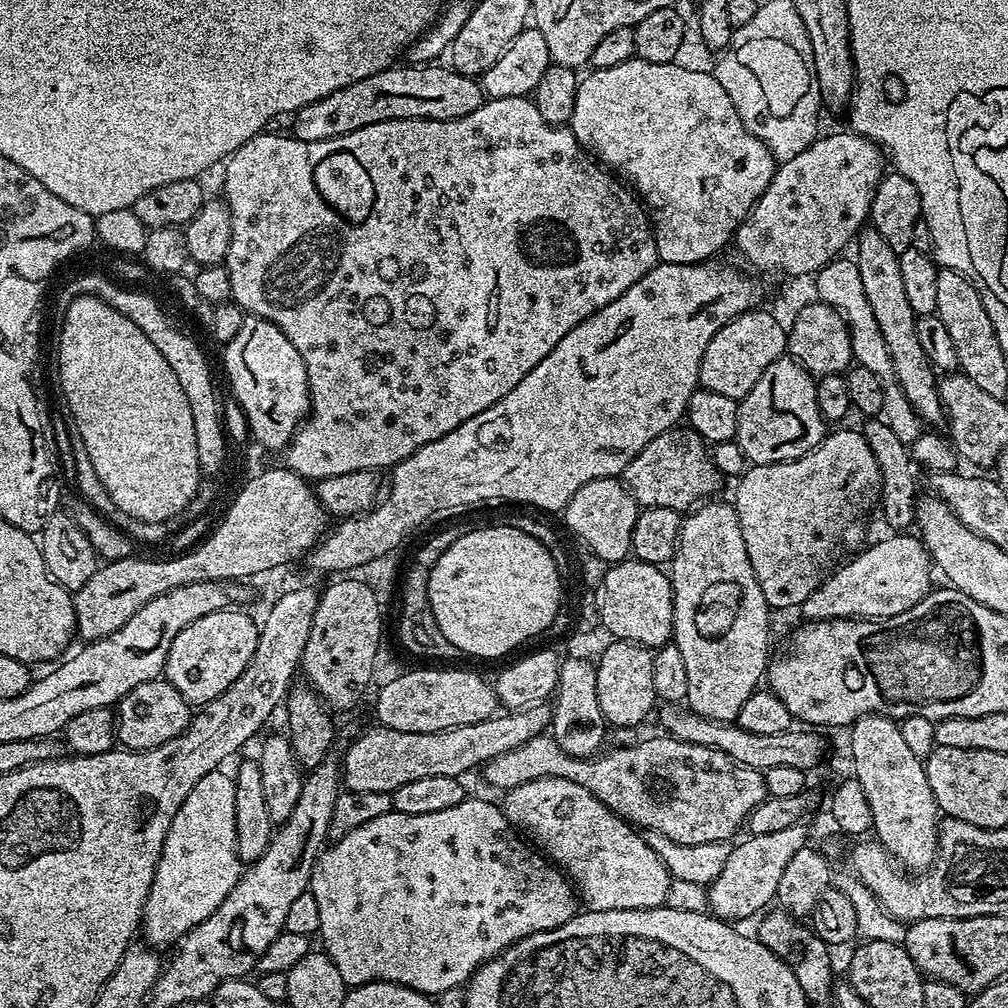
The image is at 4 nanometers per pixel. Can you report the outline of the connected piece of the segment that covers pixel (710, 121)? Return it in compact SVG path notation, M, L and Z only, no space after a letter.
M633 58L627 60L622 66L597 68L589 73L589 76L585 80L583 77L576 86L574 114L570 127L577 142L591 153L601 165L615 170L621 177L629 176L632 179L631 187L638 193L639 199L643 201L650 213L650 223L656 237L656 255L663 263L699 264L705 260L713 259L717 255L715 252L727 240L729 243L733 239L736 229L743 224L752 207L759 202L761 194L767 190L768 183L771 182L772 175L778 167L770 148L766 147L754 134L750 134L750 130L746 130L738 110L734 110L734 102L730 102L726 90L722 90L722 86L716 81L716 77L711 71L695 73L679 68L672 63L651 64L645 60Z

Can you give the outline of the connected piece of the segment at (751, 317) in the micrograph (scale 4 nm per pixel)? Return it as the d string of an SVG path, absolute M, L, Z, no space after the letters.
M749 310L741 316L735 316L729 324L722 326L722 330L718 330L718 334L714 334L714 338L710 338L706 346L706 354L702 354L699 387L709 388L714 394L726 394L726 398L734 398L739 402L746 394L750 394L754 382L762 378L762 370L766 370L766 366L770 366L770 362L774 362L779 356L785 355L788 347L786 328L779 323L771 311L756 311Z

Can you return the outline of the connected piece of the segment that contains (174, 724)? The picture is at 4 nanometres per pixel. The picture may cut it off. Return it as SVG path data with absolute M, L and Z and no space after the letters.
M157 678L150 682L142 682L142 686L134 686L134 690L130 690L130 694L126 694L120 700L115 739L119 743L121 740L124 743L121 745L128 750L162 746L162 742L170 742L170 738L186 731L189 719L188 701L169 680Z

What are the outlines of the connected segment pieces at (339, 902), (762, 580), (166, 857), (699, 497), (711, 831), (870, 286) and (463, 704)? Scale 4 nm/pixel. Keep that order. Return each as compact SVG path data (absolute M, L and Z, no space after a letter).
M465 798L450 810L438 810L438 814L415 816L393 810L350 830L335 842L329 843L317 855L316 865L312 867L310 891L318 902L320 914L318 936L319 939L324 939L323 951L332 959L334 966L338 966L338 974L342 974L345 985L355 986L369 984L371 980L389 980L424 992L433 998L439 997L439 992L448 992L459 984L460 987L467 985L473 972L484 961L494 959L505 948L517 944L522 938L535 932L545 932L547 929L562 926L578 914L578 896L567 875L547 856L530 846L529 841L513 828L512 823L504 817L503 807L496 805L495 808L488 800L472 800L472 798Z
M829 431L821 444L802 458L775 466L751 465L738 483L734 499L736 524L742 530L742 542L746 542L754 578L758 578L758 586L762 586L762 594L772 610L796 610L810 598L812 591L824 583L830 569L841 559L844 548L857 547L855 544L864 536L864 519L880 495L878 462L874 462L874 454L870 454L870 446L866 446L866 438L859 431Z
M217 770L206 774L206 778L202 778L198 782L198 786L194 786L194 790L190 790L190 794L186 794L186 798L182 802L182 806L178 810L178 814L174 814L174 822L170 822L170 830L166 834L166 842L160 851L160 860L156 863L156 873L152 879L152 885L148 891L148 897L144 902L144 912L142 915L142 936L149 945L156 944L172 944L184 939L184 935L188 933L194 926L198 926L206 918L210 918L210 914L214 914L214 910L218 910L218 906L222 906L222 902L226 898L226 894L230 894L230 890L234 890L234 886L240 880L242 875L242 861L239 854L236 853L236 823L234 822L234 794L236 793L236 782L231 775L228 776L224 770Z
M677 426L668 428L662 434L658 434L654 442L647 444L624 467L622 480L637 505L672 508L684 514L693 506L715 497L712 495L719 490L722 475L712 461L712 454L706 441L693 428Z
M541 734L534 738L530 738L526 742L522 742L522 744L514 750L506 750L502 754L498 754L493 760L489 760L487 764L483 765L482 773L484 772L485 782L493 784L494 787L500 788L499 790L507 790L514 786L522 786L522 782L534 782L538 778L546 778L547 776L566 778L570 782L578 782L578 786L590 790L590 794L597 796L611 812L615 812L621 820L627 820L629 824L635 826L637 829L645 830L644 828L649 828L650 831L656 832L655 835L657 837L665 836L679 844L690 845L705 844L706 842L731 841L731 836L734 835L739 828L741 831L741 829L745 827L749 814L768 796L768 785L764 782L764 773L758 771L757 768L739 764L737 760L732 760L726 754L722 754L722 750L718 750L717 748L687 744L686 742L676 739L675 736L667 734L652 736L649 740L642 741L640 745L628 744L625 748L616 748L613 752L607 752L608 751L605 751L603 754L597 754L587 760L578 760L576 757L566 754L566 750L562 750L562 746L558 746L558 742L551 734Z
M868 226L857 235L854 241L854 261L862 276L862 285L866 294L866 302L870 302L878 330L885 338L886 349L893 362L893 374L899 390L909 400L925 425L934 426L945 419L944 404L940 401L938 376L929 362L928 356L918 342L916 329L917 314L910 310L910 302L906 299L906 289L902 282L902 266L900 253L890 250L886 238L874 226Z
M416 668L413 672L401 671L390 686L379 689L376 696L376 716L385 728L393 728L399 732L437 732L454 726L466 726L474 722L482 722L486 718L497 715L498 701L495 687L488 684L476 672L463 672L460 668Z

